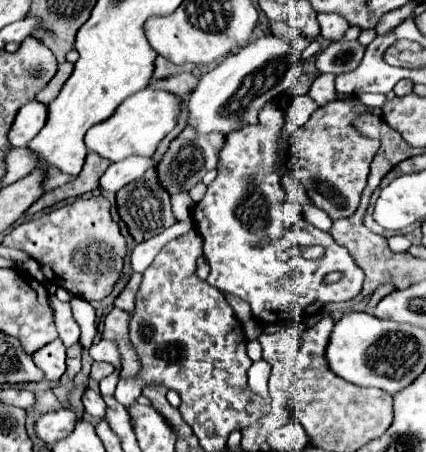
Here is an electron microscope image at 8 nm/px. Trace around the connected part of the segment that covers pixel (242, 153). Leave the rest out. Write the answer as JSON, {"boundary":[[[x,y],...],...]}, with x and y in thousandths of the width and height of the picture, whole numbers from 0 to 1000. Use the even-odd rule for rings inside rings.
{"boundary":[[[627,228],[617,246],[608,250],[608,272],[589,281],[570,281],[561,290],[547,290],[528,308],[528,325],[514,338],[514,365],[509,365],[509,396],[486,414],[481,440],[458,458],[453,485],[462,489],[467,515],[481,529],[477,542],[477,564],[495,591],[495,604],[486,613],[486,626],[509,635],[523,648],[542,648],[589,675],[589,697],[594,706],[613,715],[650,715],[650,710],[678,710],[716,692],[716,684],[735,670],[800,670],[800,666],[824,666],[847,648],[852,635],[852,600],[829,582],[824,564],[815,551],[791,542],[772,515],[758,515],[725,498],[702,462],[674,445],[664,414],[655,409],[655,369],[650,369],[650,312],[655,312],[655,290],[669,272],[669,250],[655,246],[646,232]],[[688,542],[754,542],[763,546],[763,564],[744,577],[707,573],[702,582],[664,582],[655,573],[655,560],[674,546]],[[683,595],[702,595],[707,613],[697,622],[674,617],[674,604]],[[777,600],[805,600],[805,617],[782,631],[763,631],[758,613]]]}

